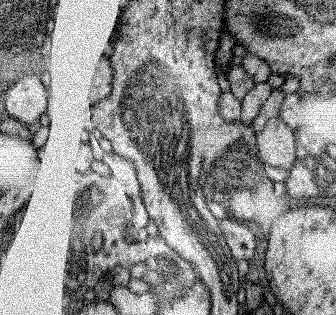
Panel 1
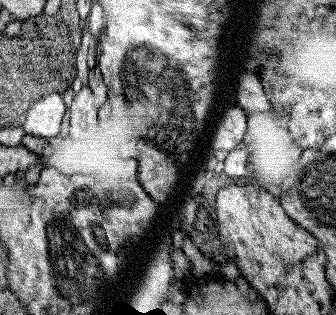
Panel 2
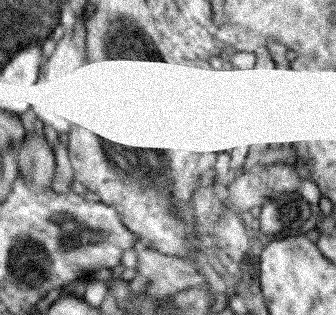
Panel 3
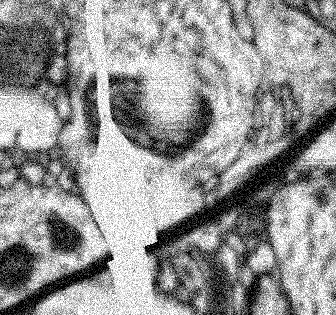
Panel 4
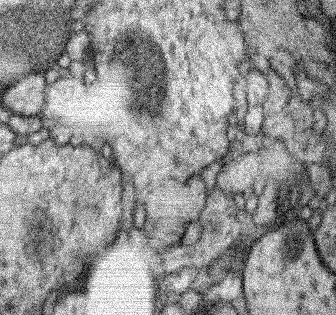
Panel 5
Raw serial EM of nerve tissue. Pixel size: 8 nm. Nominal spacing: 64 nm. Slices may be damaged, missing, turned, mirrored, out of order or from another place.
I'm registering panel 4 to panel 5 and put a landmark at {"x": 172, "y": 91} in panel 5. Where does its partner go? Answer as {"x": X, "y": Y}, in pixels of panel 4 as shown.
{"x": 213, "y": 123}

